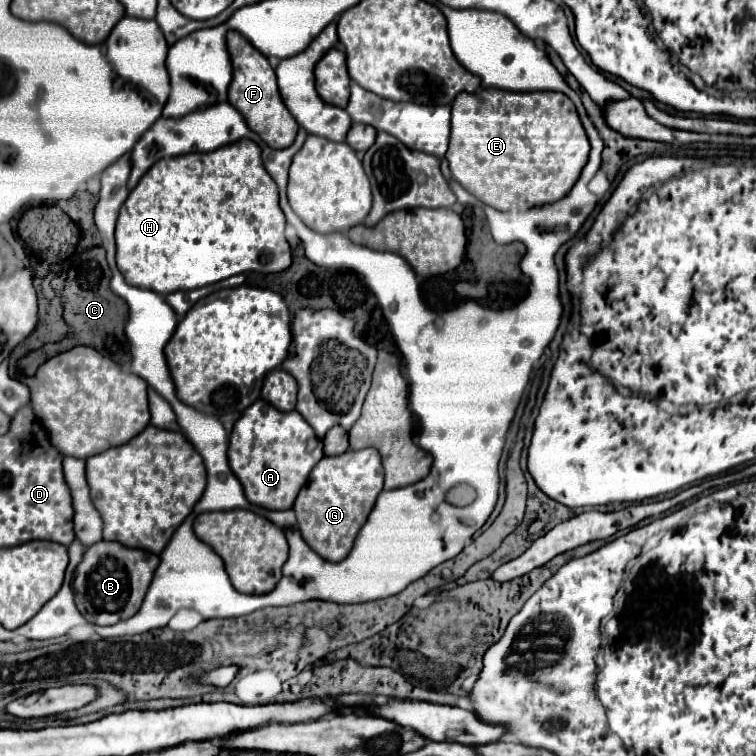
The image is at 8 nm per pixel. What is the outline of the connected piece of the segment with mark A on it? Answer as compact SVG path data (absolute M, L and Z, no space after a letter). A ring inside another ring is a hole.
M266 401L250 405L234 423L228 447L228 461L240 479L246 499L264 509L290 509L314 465L324 457L322 441L298 411L282 413Z

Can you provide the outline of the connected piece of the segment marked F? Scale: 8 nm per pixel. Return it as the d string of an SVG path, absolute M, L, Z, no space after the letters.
M228 31L228 51L234 65L234 79L228 89L228 101L242 113L248 127L258 133L264 143L268 143L272 149L286 149L296 139L298 123L282 103L274 69L270 67L268 59L238 31Z

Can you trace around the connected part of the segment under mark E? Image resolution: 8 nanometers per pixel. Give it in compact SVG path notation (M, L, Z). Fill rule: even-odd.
M502 89L460 93L452 103L452 135L446 153L452 177L476 199L498 211L514 211L520 207L532 209L560 201L578 181L590 153L590 143L576 107L572 109L572 103L570 107L564 107L560 99L568 97L554 91L514 93Z

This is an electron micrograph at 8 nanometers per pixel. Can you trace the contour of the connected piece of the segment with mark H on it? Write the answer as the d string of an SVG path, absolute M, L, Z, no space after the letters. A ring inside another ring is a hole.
M240 139L210 153L168 157L152 165L120 209L116 225L116 263L128 285L160 295L212 285L244 271L278 273L292 263L284 225L278 189L264 169L260 147L250 139Z

